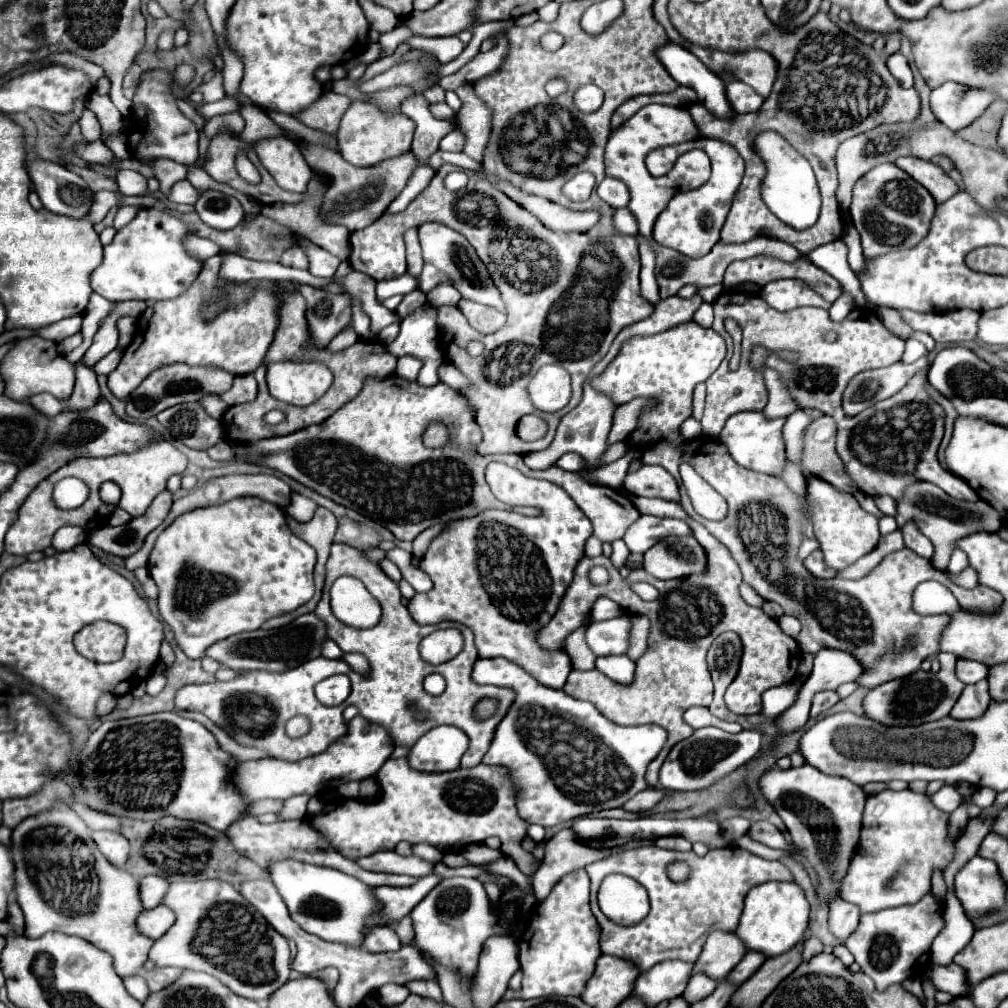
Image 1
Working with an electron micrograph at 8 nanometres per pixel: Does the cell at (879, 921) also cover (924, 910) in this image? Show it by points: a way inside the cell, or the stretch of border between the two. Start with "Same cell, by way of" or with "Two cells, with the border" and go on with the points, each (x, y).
Same cell, by way of (903, 914)

